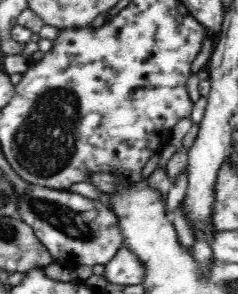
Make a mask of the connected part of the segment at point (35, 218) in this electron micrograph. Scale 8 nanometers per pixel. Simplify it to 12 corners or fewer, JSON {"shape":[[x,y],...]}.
{"shape":[[29,183],[17,206],[63,267],[123,244],[98,199]]}

